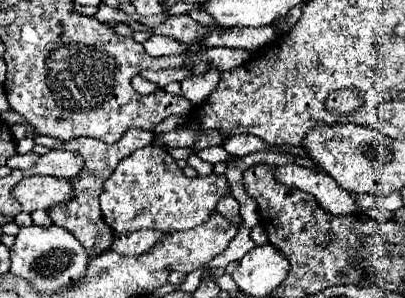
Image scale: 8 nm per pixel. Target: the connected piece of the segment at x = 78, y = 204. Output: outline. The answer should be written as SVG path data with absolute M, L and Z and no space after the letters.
M129 130L119 142L115 144L105 144L101 140L95 138L73 138L67 142L65 150L75 150L77 154L83 156L85 160L85 168L81 172L81 176L73 178L73 188L77 190L77 198L73 198L73 202L65 202L65 206L53 206L49 208L49 216L53 220L53 224L57 226L65 226L65 230L69 230L85 248L85 252L89 256L97 256L101 252L105 252L111 242L113 242L113 232L109 230L109 226L103 222L101 218L101 210L99 210L99 194L103 190L105 180L113 174L113 170L117 168L117 164L131 154L137 148L149 146L153 142L153 134L145 132L145 130Z

